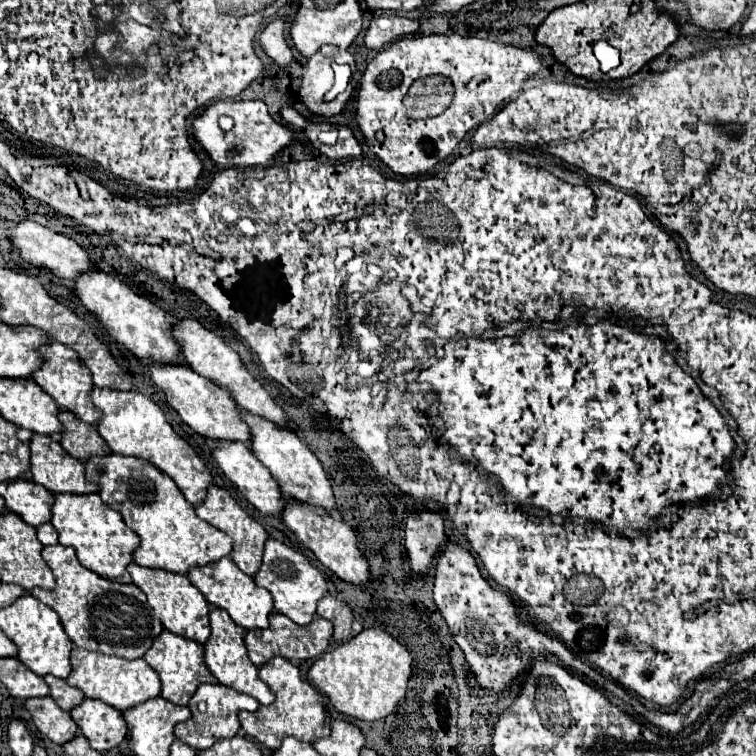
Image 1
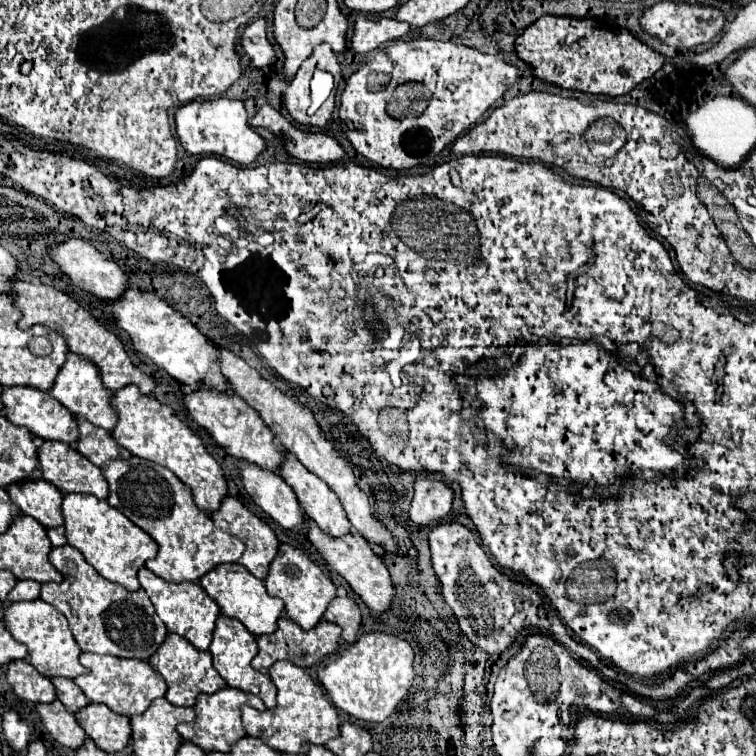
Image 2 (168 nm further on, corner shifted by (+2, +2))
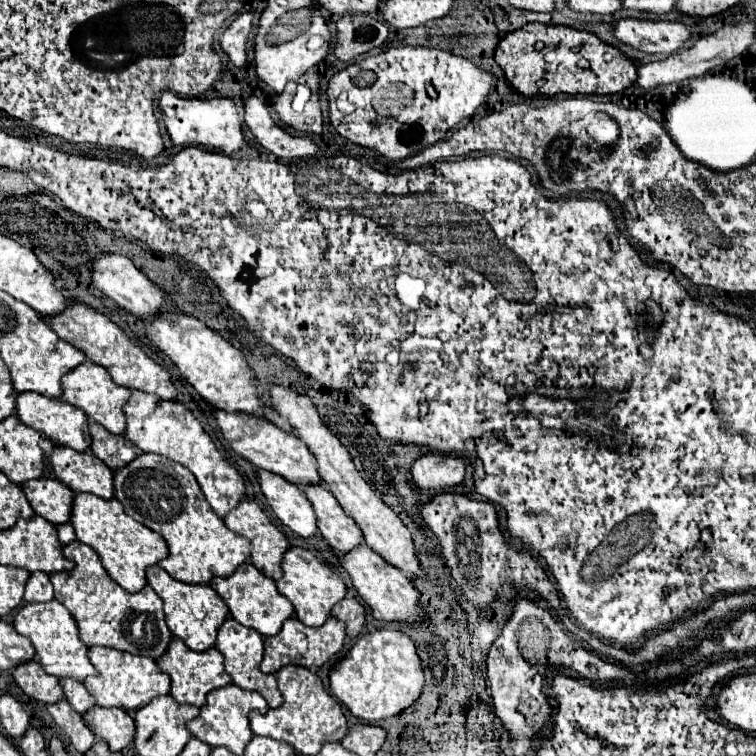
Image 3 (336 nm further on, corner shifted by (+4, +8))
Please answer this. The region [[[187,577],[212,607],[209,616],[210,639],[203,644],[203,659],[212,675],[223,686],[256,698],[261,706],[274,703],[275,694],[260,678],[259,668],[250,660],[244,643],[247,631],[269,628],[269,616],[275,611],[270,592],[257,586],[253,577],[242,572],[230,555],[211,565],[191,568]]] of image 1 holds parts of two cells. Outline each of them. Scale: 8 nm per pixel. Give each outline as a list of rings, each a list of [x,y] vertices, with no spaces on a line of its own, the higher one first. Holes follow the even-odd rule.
[[[230,555],[211,565],[191,568],[187,577],[212,608],[226,611],[242,629],[249,631],[269,628],[269,616],[275,611],[273,597],[266,588],[257,586],[253,577],[242,572]]]
[[[218,608],[211,609],[209,623],[211,633],[210,639],[203,644],[203,659],[205,659],[212,675],[223,686],[228,686],[237,692],[256,698],[261,706],[269,706],[269,704],[274,703],[275,694],[268,687],[268,684],[260,678],[259,668],[252,663],[248,656],[246,644],[244,643],[247,630],[238,626],[226,611]]]

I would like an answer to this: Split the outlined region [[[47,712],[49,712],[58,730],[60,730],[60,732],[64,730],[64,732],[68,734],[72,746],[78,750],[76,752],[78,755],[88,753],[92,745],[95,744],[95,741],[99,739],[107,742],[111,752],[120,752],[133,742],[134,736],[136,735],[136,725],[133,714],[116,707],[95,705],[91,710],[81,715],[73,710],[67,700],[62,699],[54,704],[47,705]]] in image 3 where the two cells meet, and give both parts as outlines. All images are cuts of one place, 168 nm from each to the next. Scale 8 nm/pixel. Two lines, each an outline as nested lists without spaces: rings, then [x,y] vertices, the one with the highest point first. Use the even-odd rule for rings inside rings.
[[[62,699],[54,704],[47,705],[47,712],[58,730],[66,732],[72,746],[78,750],[76,754],[85,754],[95,744],[97,737],[88,728],[82,715],[74,711],[67,700]]]
[[[95,705],[82,715],[82,719],[97,740],[107,742],[111,752],[120,752],[128,747],[136,735],[133,714],[123,709]]]

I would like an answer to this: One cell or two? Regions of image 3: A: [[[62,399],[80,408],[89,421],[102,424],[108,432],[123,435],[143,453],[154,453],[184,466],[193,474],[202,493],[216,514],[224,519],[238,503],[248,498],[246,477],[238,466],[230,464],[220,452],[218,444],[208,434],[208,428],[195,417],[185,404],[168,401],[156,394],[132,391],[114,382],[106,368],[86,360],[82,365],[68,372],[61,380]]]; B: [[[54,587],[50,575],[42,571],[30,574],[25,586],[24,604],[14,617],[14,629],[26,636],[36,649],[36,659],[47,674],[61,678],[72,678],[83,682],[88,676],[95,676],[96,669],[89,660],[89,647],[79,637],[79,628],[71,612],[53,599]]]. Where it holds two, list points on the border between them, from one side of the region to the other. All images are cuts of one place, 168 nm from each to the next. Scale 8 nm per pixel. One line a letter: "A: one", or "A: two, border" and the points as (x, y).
A: two, border (132, 391), (122, 407), (126, 419), (123, 435)
B: two, border (53, 599), (38, 602), (24, 603)

